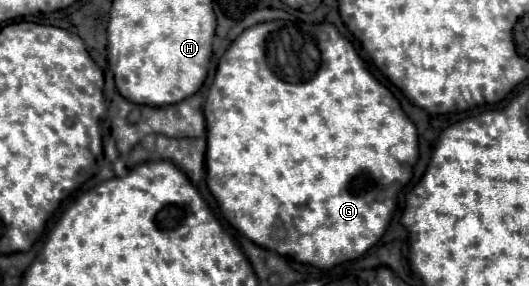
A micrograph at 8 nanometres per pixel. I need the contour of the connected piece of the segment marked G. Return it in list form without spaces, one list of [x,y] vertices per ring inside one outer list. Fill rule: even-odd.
[[[270,21],[244,29],[236,37],[236,41],[226,49],[226,53],[218,63],[214,83],[204,103],[204,117],[208,134],[206,183],[212,195],[216,197],[228,223],[256,245],[276,251],[284,257],[292,257],[300,263],[314,265],[318,269],[330,269],[338,263],[358,259],[372,245],[376,245],[376,239],[384,235],[390,223],[392,209],[396,205],[396,195],[410,181],[412,167],[418,161],[418,133],[414,123],[404,115],[394,95],[378,79],[370,75],[365,62],[360,59],[352,43],[346,37],[342,37],[332,23],[308,25],[308,23],[292,23],[292,21]]]

